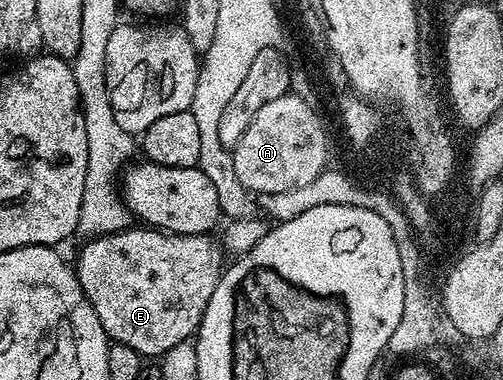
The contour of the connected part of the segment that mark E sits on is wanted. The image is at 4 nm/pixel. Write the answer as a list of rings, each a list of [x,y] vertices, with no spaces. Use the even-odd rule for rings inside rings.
[[[126,228],[119,230],[115,234],[102,234],[100,236],[93,236],[88,239],[89,242],[81,250],[81,255],[75,261],[75,273],[81,291],[85,294],[86,302],[93,306],[93,314],[99,325],[105,329],[105,337],[112,340],[114,343],[122,342],[127,348],[134,349],[135,352],[142,356],[154,354],[160,356],[165,354],[171,348],[175,348],[175,344],[180,342],[190,341],[196,335],[197,329],[201,327],[203,320],[203,312],[207,308],[207,304],[211,300],[211,292],[215,292],[217,281],[221,279],[223,273],[223,265],[221,266],[221,254],[223,250],[220,245],[217,246],[212,242],[212,237],[209,234],[171,234],[162,232],[156,228],[140,228],[141,230],[133,230],[134,228]]]

